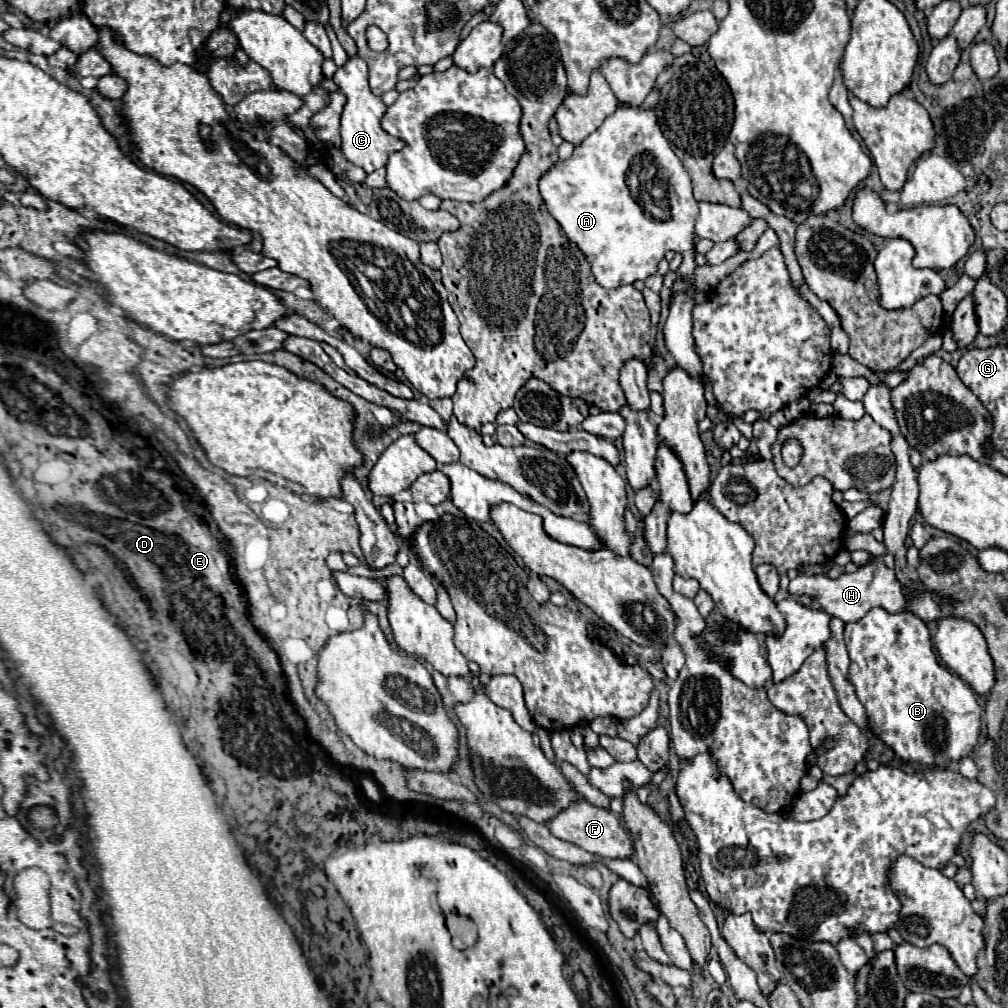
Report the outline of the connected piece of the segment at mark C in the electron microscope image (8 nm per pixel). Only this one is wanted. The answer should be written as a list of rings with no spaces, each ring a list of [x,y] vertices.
[[[351,56],[345,62],[345,66],[337,68],[337,72],[333,74],[333,82],[339,86],[339,92],[343,92],[345,98],[347,98],[347,102],[343,106],[343,114],[341,114],[341,152],[345,154],[345,158],[349,162],[361,166],[367,174],[377,170],[377,168],[383,168],[387,164],[389,152],[401,150],[405,144],[401,140],[391,138],[379,126],[387,106],[383,104],[383,100],[379,96],[375,96],[369,90],[369,70],[367,70],[367,64],[359,56]]]

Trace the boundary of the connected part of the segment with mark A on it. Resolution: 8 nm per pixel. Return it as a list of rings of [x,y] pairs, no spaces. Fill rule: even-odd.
[[[617,108],[593,134],[575,146],[567,160],[557,160],[539,178],[539,192],[547,212],[585,254],[595,280],[603,288],[633,284],[657,274],[657,264],[667,250],[683,256],[677,278],[687,280],[689,288],[673,294],[663,334],[675,364],[699,378],[703,368],[691,336],[691,310],[697,292],[693,286],[697,268],[693,228],[699,210],[691,192],[691,178],[665,140],[655,110]]]

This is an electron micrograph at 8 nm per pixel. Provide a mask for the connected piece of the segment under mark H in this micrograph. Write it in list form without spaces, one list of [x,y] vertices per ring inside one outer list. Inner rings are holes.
[[[871,562],[863,568],[859,568],[853,574],[841,574],[839,578],[831,580],[827,574],[819,574],[819,576],[797,576],[789,582],[789,594],[791,596],[811,596],[813,600],[817,600],[823,610],[835,618],[841,618],[843,622],[857,622],[861,620],[871,608],[881,606],[887,612],[901,612],[901,610],[909,610],[915,616],[919,616],[923,622],[931,622],[931,620],[939,620],[943,618],[941,606],[937,600],[933,600],[931,592],[923,590],[919,584],[911,586],[911,598],[903,596],[901,584],[895,576],[895,570],[887,568],[883,562]]]

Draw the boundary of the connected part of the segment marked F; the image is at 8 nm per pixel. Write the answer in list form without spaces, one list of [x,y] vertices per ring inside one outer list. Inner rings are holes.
[[[579,798],[579,802],[571,802],[571,806],[567,806],[567,810],[561,810],[555,818],[551,818],[551,822],[547,822],[547,826],[549,826],[551,834],[555,834],[557,838],[573,842],[575,846],[587,850],[593,856],[631,858],[631,854],[633,854],[633,842],[631,842],[627,830],[619,824],[619,818],[611,810],[597,808],[583,798]]]

